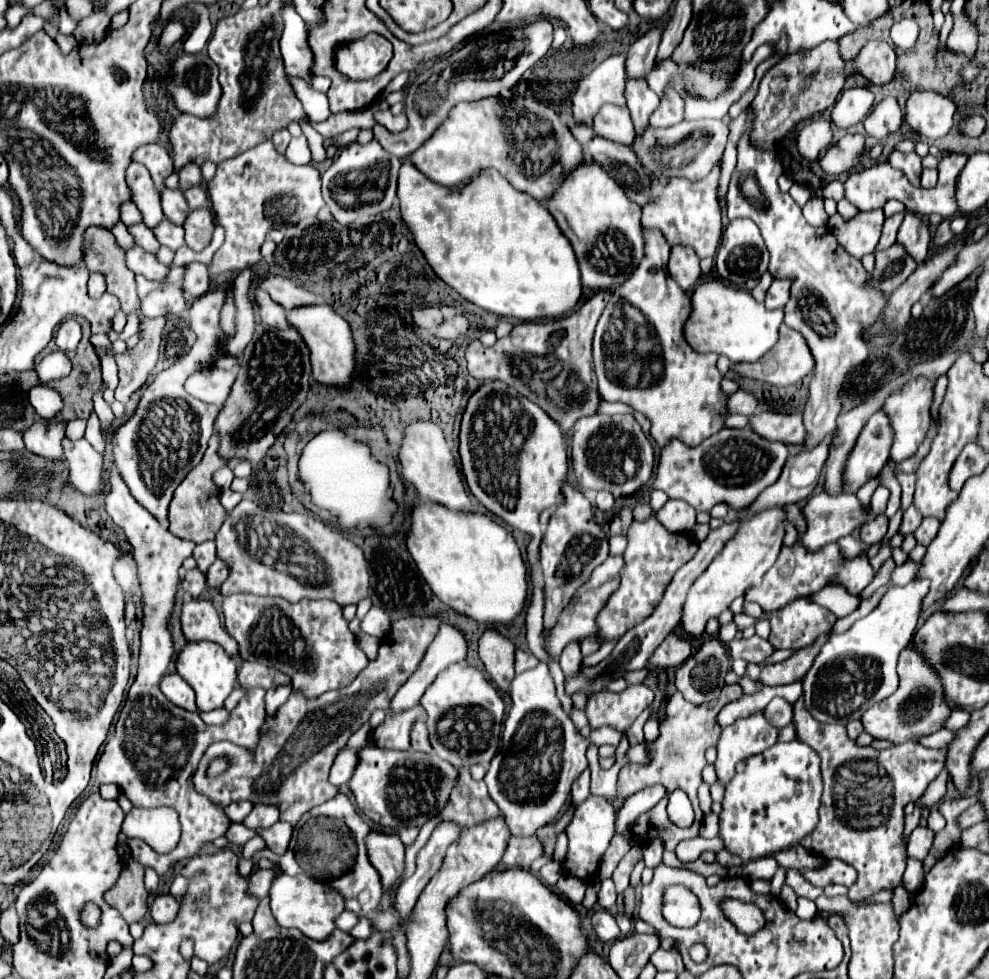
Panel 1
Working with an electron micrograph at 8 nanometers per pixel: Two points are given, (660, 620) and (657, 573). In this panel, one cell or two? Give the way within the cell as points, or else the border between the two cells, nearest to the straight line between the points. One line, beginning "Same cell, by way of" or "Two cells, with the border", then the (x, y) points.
Two cells, with the border (624, 635), (629, 629), (636, 627), (649, 615), (653, 614), (658, 604), (663, 600), (666, 588), (671, 584), (675, 573), (693, 557)

